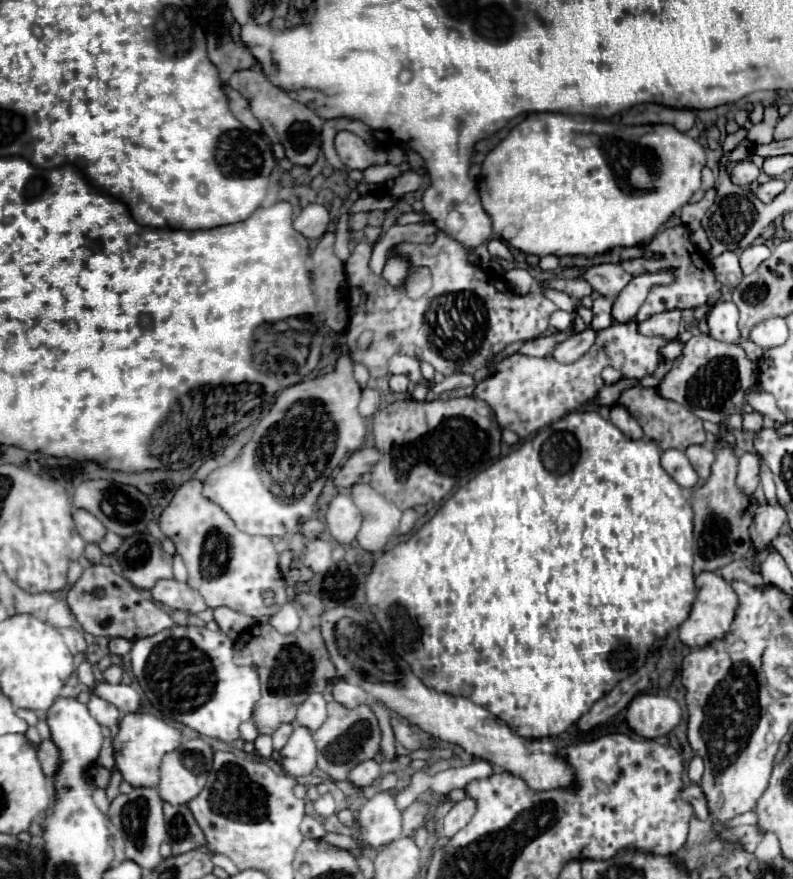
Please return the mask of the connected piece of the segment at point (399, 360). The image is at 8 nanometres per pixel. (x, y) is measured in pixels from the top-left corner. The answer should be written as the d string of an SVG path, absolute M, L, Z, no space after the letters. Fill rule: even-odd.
M396 354L396 356L390 358L388 372L390 374L406 374L412 382L418 382L418 384L426 384L428 386L428 380L420 374L418 360L416 358L410 358L410 356L404 356L404 354Z

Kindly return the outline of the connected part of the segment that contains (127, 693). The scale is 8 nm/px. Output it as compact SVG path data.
M100 682L94 690L100 698L112 702L120 712L128 714L128 712L138 712L140 708L140 694L126 684L108 684L108 682Z

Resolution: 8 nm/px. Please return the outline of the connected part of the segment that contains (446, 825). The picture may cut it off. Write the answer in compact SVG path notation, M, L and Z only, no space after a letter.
M464 798L462 802L458 802L442 820L442 828L440 828L440 834L444 838L452 838L456 832L460 832L472 818L474 814L474 802L470 798Z

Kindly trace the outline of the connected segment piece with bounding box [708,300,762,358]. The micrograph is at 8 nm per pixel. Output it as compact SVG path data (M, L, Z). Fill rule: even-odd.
M718 300L708 314L708 328L710 328L712 338L724 340L724 342L734 342L734 344L742 346L746 350L748 358L762 356L762 350L752 340L742 338L742 334L738 330L738 308L734 302Z

